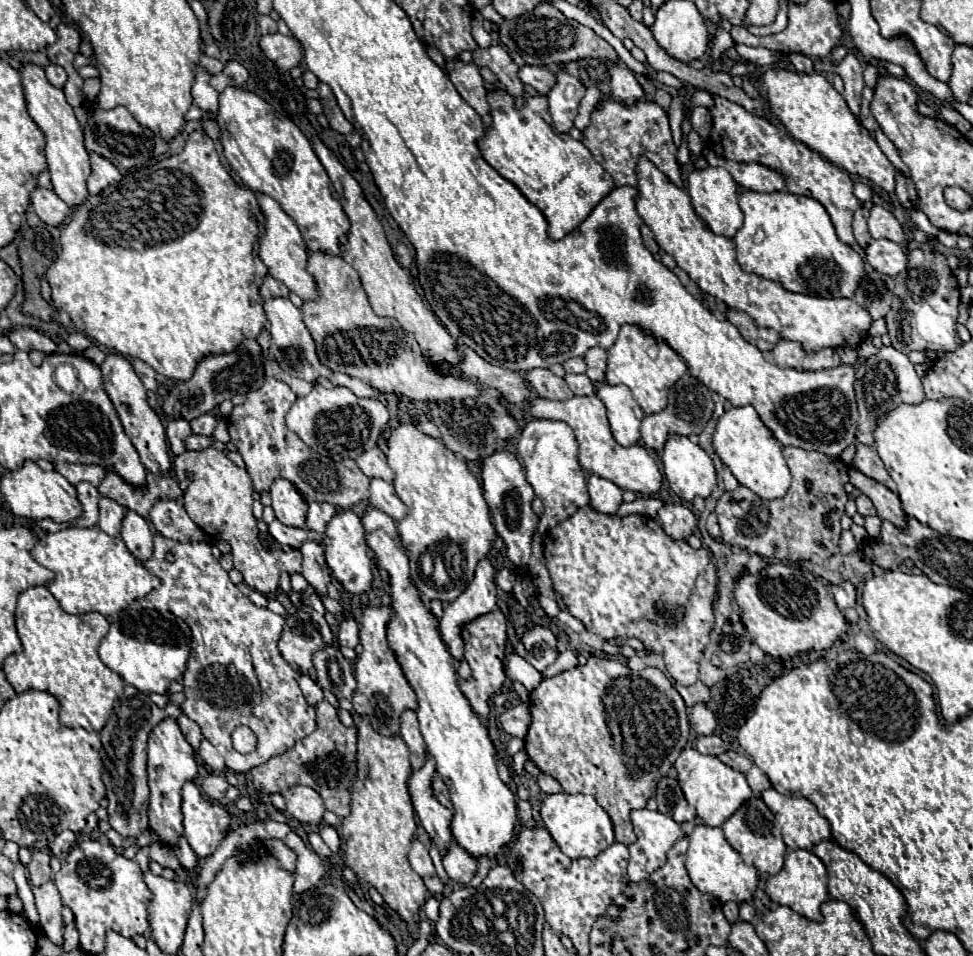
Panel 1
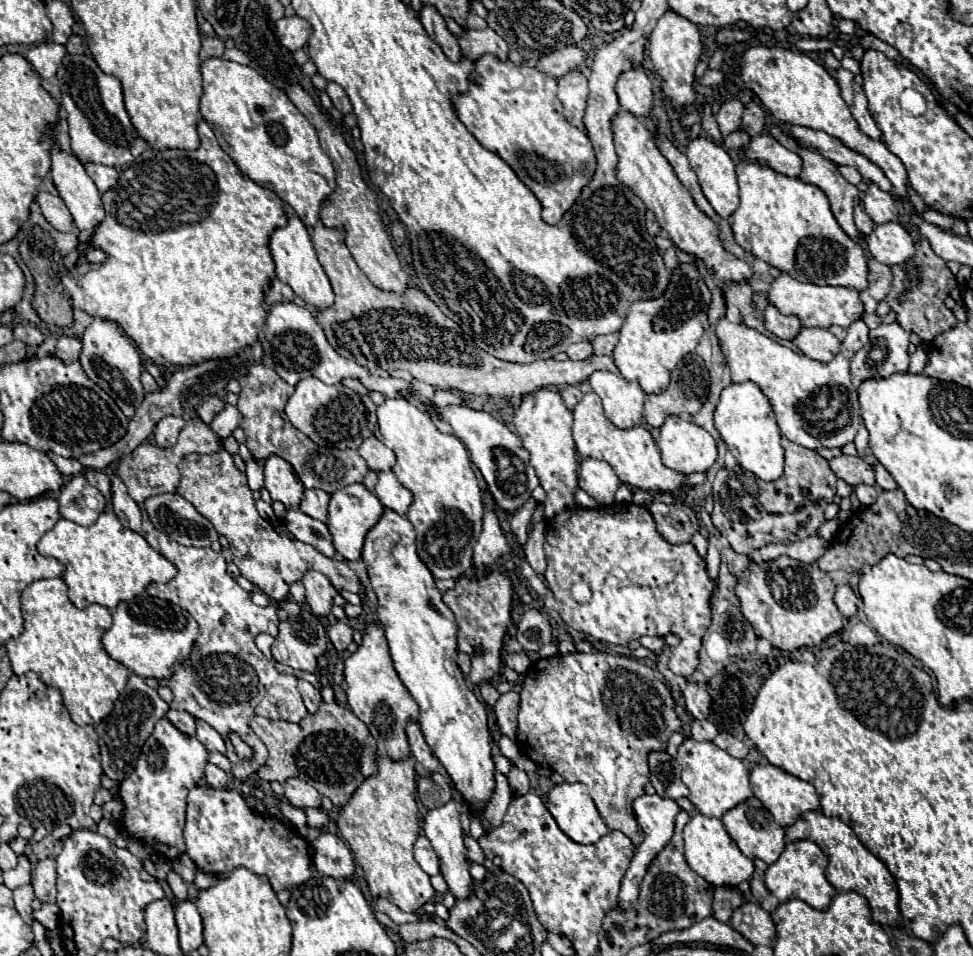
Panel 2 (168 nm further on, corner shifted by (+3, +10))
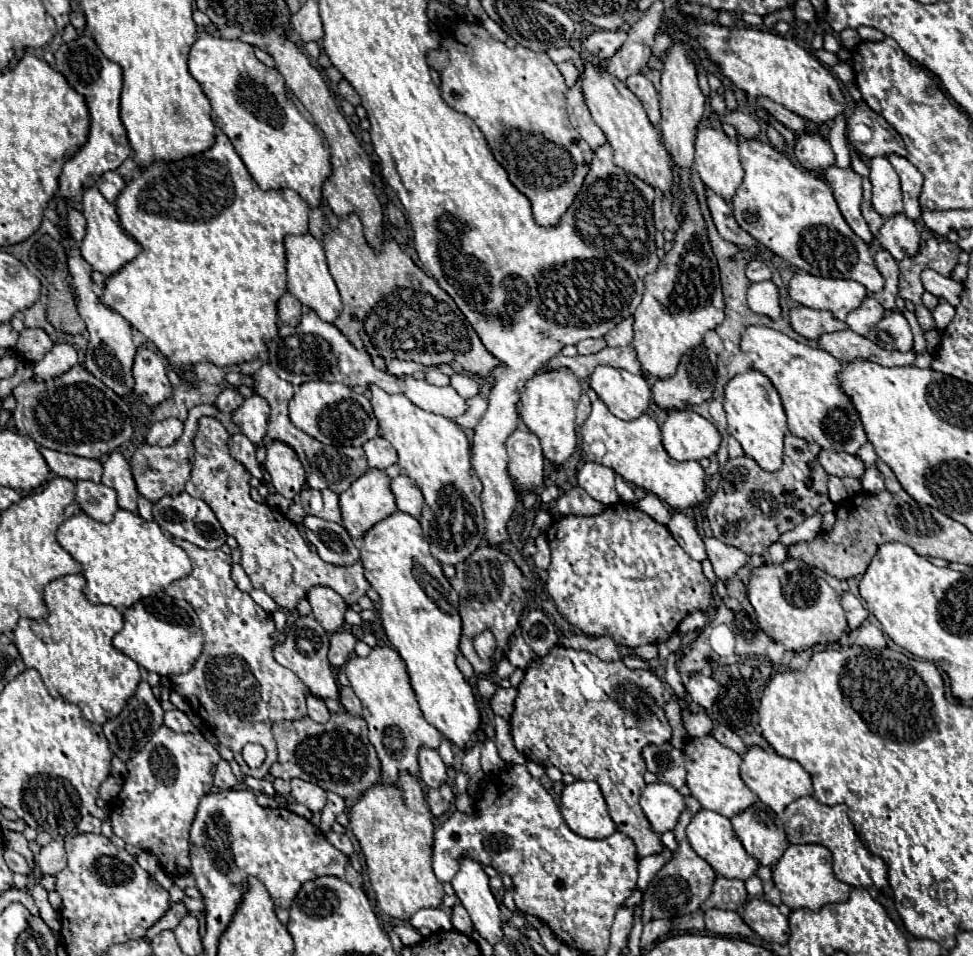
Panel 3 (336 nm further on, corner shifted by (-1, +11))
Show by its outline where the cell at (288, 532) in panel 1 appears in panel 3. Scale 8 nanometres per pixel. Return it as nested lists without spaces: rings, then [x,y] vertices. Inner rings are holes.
[[[307,515],[303,525],[307,539],[317,547],[317,553],[323,561],[333,565],[353,565],[359,561],[359,547],[341,523]]]

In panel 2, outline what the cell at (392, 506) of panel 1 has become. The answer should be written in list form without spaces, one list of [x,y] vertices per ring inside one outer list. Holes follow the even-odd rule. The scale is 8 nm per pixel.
[[[379,472],[377,474],[375,496],[381,500],[381,504],[385,508],[395,510],[399,516],[405,516],[405,512],[411,504],[411,492],[401,486],[401,482],[395,478],[393,472]]]

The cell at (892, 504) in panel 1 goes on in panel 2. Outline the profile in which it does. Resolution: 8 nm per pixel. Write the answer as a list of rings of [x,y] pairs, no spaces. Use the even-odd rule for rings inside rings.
[[[841,454],[841,456],[833,458],[829,464],[831,464],[831,470],[841,480],[845,480],[851,486],[857,486],[857,484],[871,484],[871,486],[875,486],[873,468],[863,458]]]

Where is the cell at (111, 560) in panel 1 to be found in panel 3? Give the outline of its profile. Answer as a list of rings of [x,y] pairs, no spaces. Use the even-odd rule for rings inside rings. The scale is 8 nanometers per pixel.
[[[119,509],[111,523],[95,521],[87,513],[73,515],[59,527],[57,539],[59,545],[83,565],[87,579],[85,595],[91,603],[107,603],[125,609],[191,573],[187,553],[177,547],[155,521],[145,521],[125,509]]]

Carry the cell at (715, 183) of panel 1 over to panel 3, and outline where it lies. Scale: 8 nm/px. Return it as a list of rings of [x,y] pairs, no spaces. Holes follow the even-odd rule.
[[[699,127],[695,141],[695,169],[703,183],[731,201],[743,181],[743,167],[737,145],[713,127]]]

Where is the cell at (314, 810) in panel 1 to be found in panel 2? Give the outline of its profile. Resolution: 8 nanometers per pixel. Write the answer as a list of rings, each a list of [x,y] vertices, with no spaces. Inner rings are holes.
[[[287,778],[283,788],[285,788],[285,798],[289,800],[291,806],[301,808],[301,810],[305,810],[305,808],[321,808],[319,792],[311,784],[307,784],[305,780]]]

